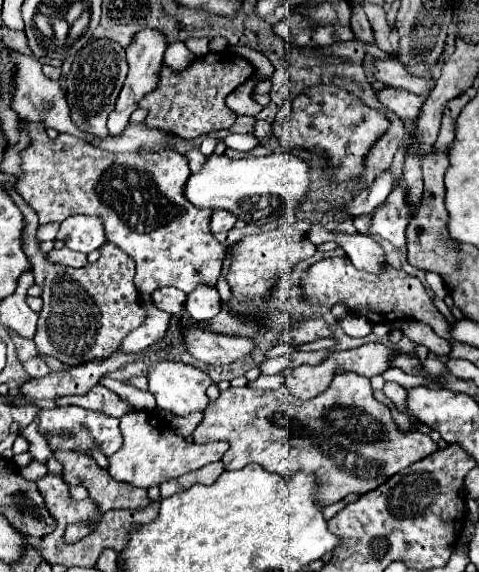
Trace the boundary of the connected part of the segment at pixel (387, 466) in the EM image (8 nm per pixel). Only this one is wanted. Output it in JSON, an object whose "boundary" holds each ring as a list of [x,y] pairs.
{"boundary":[[[350,371],[334,375],[328,389],[308,401],[290,397],[286,387],[266,391],[246,385],[220,391],[220,397],[210,401],[204,419],[192,431],[192,441],[228,441],[230,449],[222,457],[226,469],[258,463],[286,479],[296,469],[316,471],[324,481],[318,493],[322,505],[336,503],[348,493],[368,493],[388,477],[438,451],[428,435],[400,431],[390,409],[374,399],[370,379]]]}

